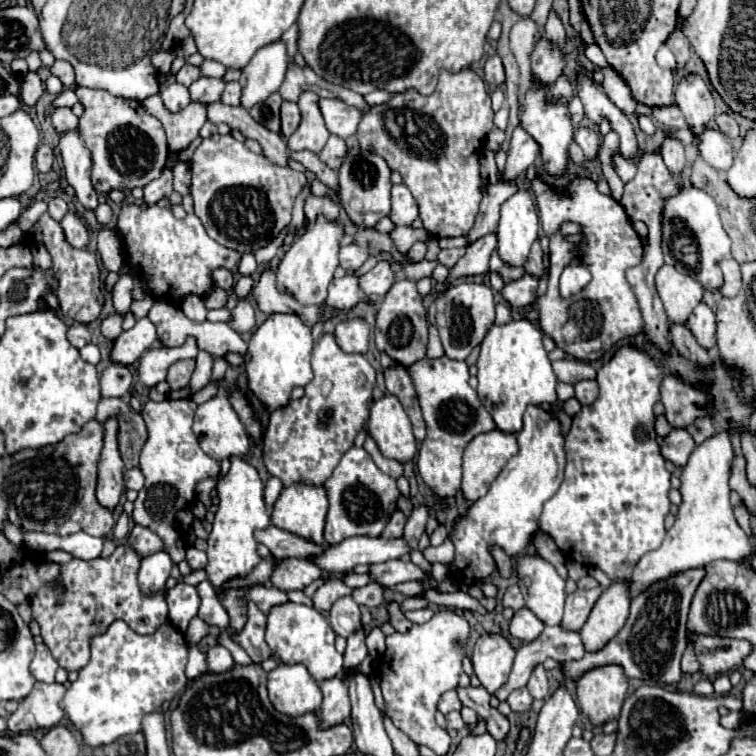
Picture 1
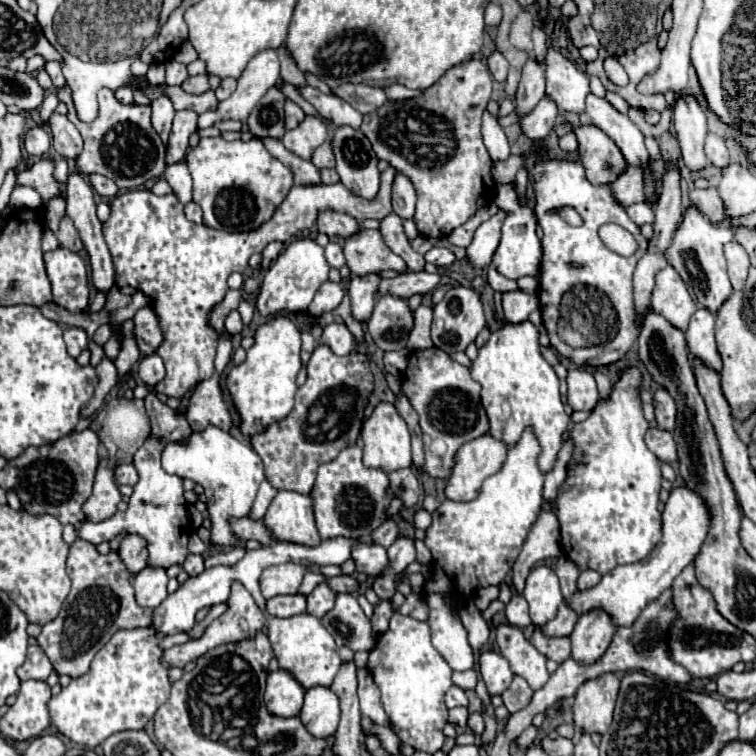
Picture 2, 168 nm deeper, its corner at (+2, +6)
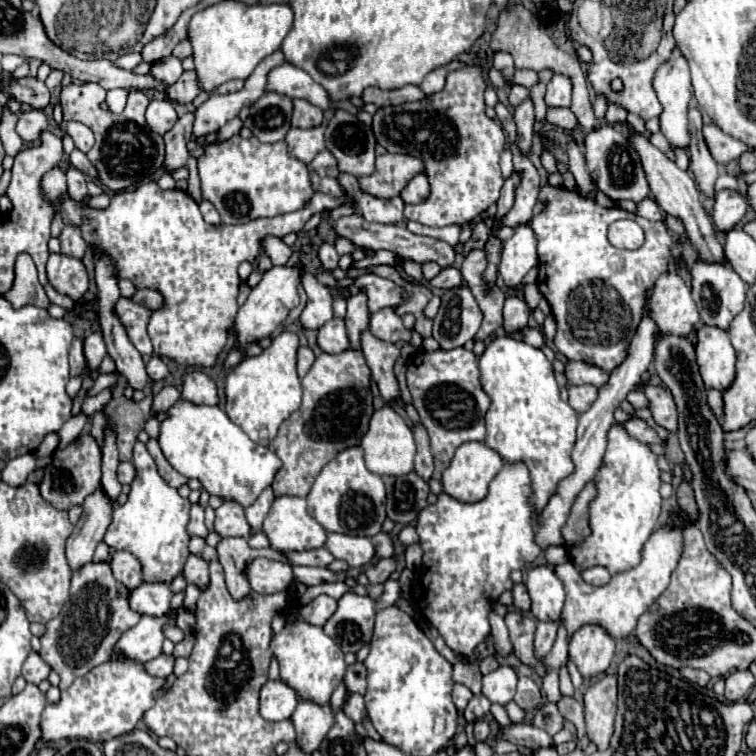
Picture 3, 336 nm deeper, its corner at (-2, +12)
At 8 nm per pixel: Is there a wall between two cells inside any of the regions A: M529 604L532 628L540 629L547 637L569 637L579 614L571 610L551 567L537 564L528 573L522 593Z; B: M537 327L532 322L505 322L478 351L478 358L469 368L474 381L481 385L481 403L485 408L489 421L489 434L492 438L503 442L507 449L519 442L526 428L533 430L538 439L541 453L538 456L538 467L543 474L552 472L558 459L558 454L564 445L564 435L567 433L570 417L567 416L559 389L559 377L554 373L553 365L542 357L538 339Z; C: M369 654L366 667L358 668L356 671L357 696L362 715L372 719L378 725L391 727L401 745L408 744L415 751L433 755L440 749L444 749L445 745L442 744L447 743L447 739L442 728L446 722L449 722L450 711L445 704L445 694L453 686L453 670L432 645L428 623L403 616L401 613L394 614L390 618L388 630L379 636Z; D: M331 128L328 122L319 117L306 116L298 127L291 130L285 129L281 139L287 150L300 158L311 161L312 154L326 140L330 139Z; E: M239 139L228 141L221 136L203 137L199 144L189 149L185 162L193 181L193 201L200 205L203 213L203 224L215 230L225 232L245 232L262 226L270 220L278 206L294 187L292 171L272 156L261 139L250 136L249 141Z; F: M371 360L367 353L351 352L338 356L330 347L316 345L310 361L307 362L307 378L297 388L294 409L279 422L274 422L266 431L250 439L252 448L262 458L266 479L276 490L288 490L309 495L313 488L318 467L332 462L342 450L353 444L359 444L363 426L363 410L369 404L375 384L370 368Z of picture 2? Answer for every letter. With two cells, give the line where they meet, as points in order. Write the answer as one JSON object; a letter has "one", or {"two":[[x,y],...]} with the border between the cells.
{"A":{"two":[[563,600],[558,606],[556,615],[538,628]]},"B":"one","C":{"two":[[365,668],[379,690],[381,708],[391,726]]},"D":"one","E":"one","F":"one"}

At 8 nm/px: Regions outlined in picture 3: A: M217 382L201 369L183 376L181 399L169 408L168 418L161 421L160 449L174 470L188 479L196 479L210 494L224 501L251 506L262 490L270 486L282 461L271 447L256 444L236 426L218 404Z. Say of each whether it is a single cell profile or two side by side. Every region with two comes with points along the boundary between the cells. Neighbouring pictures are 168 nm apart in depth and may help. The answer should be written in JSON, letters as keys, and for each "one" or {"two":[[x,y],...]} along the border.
{"A":{"two":[[181,399],[186,399],[198,405],[217,405]]}}

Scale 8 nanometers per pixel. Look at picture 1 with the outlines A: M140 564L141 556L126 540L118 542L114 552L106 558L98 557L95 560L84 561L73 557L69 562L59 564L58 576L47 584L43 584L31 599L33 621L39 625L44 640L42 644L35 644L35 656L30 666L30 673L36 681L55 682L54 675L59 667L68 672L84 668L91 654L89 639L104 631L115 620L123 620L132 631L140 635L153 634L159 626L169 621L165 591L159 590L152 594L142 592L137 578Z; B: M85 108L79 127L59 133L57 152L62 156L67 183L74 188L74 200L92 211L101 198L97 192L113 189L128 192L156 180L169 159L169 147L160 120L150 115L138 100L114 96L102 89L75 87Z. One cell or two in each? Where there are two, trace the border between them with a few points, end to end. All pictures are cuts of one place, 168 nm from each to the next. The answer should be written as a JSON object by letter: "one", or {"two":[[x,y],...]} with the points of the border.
{"A":{"two":[[42,643],[47,647],[59,666]]},"B":{"two":[[79,127],[79,134],[91,157],[90,180],[91,186],[96,193]]}}

